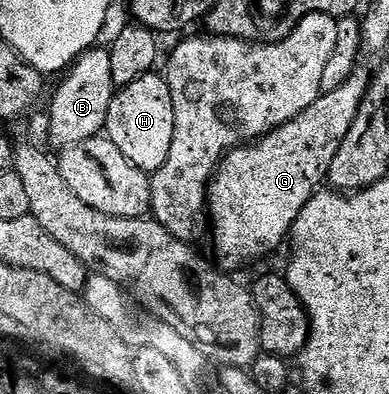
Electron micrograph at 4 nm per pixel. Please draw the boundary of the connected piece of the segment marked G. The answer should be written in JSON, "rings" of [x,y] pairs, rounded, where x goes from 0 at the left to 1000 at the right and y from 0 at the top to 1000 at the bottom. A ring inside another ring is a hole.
{"rings":[[[933,170],[918,173],[882,211],[859,221],[859,231],[825,236],[815,256],[787,272],[787,282],[776,282],[733,317],[715,320],[663,358],[622,368],[614,378],[586,381],[584,391],[566,401],[555,439],[535,462],[530,551],[540,563],[540,602],[545,591],[545,622],[555,629],[568,685],[607,688],[596,683],[612,680],[614,673],[638,673],[645,662],[704,640],[728,612],[733,619],[776,525],[835,467],[848,414],[859,414],[859,393],[869,393],[869,373],[879,353],[889,353],[931,272],[956,198],[954,183],[943,185]]]}

